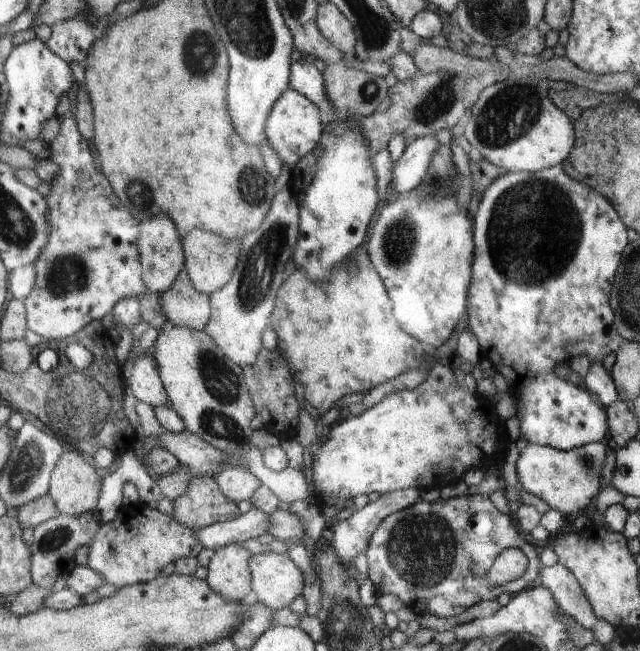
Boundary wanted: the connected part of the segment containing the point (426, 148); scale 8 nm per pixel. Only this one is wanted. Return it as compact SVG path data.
M428 135L406 145L400 160L393 164L392 188L399 194L408 194L426 178L428 164L438 150L439 140Z

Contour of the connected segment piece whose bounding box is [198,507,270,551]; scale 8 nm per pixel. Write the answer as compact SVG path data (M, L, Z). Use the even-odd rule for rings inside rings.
M252 507L235 519L201 528L198 536L204 548L211 548L215 551L229 544L242 545L246 540L264 534L267 532L268 524L270 524L270 516Z

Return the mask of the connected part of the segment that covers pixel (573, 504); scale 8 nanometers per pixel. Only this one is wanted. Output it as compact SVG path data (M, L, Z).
M600 442L588 443L572 451L529 443L516 462L518 486L544 500L550 509L574 519L574 514L580 514L600 490L604 458L606 450Z

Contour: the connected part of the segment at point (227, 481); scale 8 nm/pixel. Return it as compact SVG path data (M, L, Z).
M236 465L226 467L214 478L225 496L235 503L250 500L254 491L261 486L261 481L253 473Z

